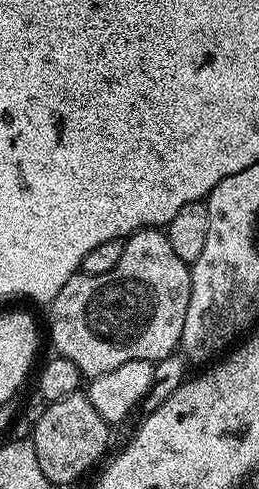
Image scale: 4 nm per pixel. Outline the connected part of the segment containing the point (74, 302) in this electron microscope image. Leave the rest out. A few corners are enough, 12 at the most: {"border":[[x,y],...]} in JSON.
{"border":[[137,230],[49,303],[84,376],[179,350],[191,267]]}

